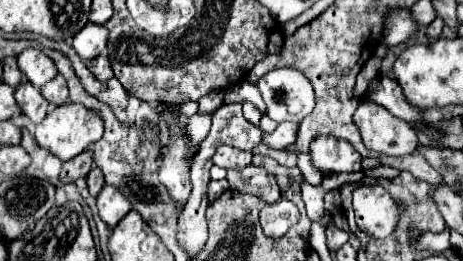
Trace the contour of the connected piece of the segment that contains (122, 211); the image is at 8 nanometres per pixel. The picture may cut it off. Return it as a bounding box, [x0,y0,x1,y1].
[98,184,130,228]

